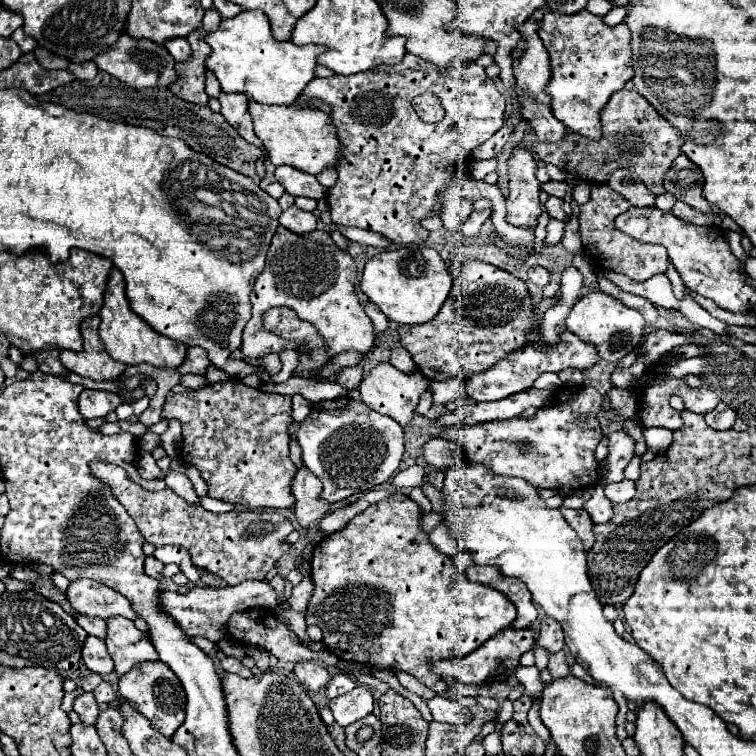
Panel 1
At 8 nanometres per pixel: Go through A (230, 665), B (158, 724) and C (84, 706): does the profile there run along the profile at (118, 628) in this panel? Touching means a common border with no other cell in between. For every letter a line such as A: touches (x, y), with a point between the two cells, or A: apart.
A: apart
B: touches (138, 663)
C: apart

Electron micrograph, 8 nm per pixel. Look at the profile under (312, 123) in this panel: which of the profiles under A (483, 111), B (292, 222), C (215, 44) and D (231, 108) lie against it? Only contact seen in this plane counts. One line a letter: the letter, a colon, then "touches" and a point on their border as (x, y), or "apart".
A: touches (337, 137)
B: apart
C: touches (269, 103)
D: touches (252, 124)

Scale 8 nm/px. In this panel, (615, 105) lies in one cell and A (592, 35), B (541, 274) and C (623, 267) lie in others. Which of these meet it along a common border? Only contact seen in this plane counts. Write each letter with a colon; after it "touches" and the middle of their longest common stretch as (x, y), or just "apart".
A: touches (599, 119)
B: apart
C: touches (599, 183)

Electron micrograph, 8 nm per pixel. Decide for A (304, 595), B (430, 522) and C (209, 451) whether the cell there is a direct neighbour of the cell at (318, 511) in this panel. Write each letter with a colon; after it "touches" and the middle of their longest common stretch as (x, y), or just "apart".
A: apart
B: apart
C: touches (290, 487)

